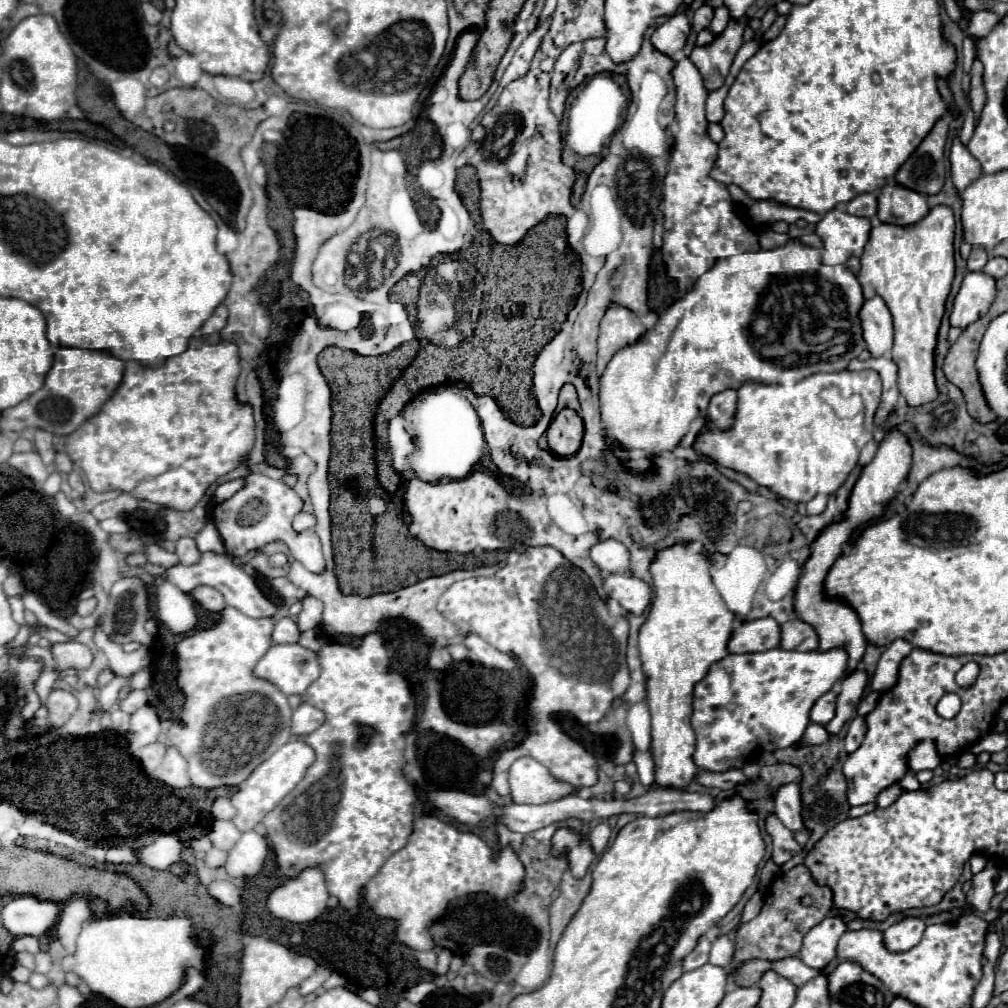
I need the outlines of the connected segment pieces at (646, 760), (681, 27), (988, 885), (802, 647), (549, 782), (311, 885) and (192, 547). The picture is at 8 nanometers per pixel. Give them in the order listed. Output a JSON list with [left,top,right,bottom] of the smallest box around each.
[[634,749,656,785],[652,13,690,55],[968,861,1000,913],[780,617,818,651],[510,757,574,803],[268,867,330,923],[176,537,200,565]]

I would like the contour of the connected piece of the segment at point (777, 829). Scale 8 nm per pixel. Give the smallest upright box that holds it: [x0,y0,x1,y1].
[766,815,804,867]

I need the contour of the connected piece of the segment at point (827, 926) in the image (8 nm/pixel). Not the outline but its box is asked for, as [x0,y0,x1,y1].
[800,915,846,969]

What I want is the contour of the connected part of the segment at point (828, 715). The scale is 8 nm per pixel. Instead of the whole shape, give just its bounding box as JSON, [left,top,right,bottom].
[810,691,838,725]

